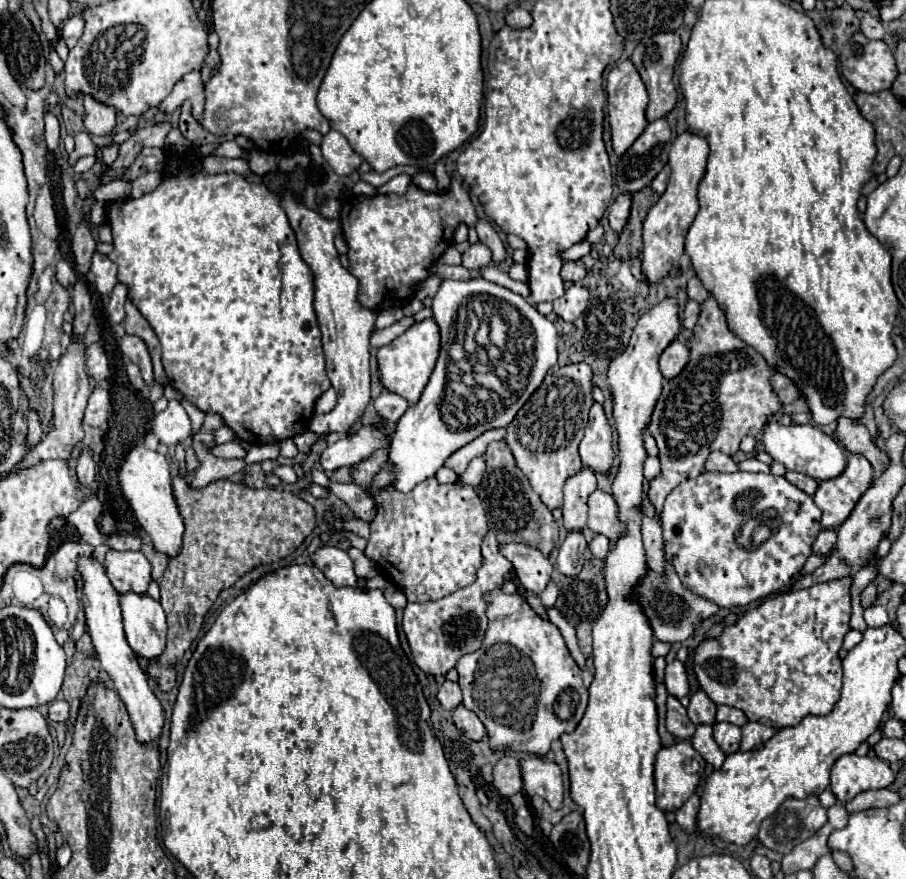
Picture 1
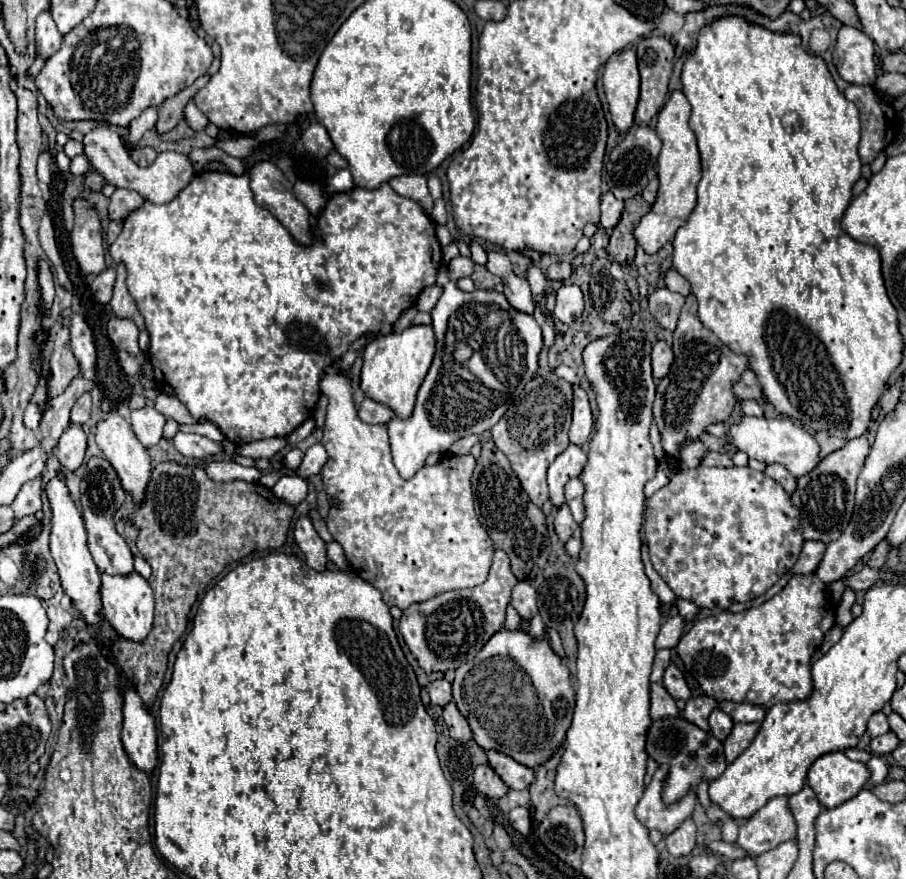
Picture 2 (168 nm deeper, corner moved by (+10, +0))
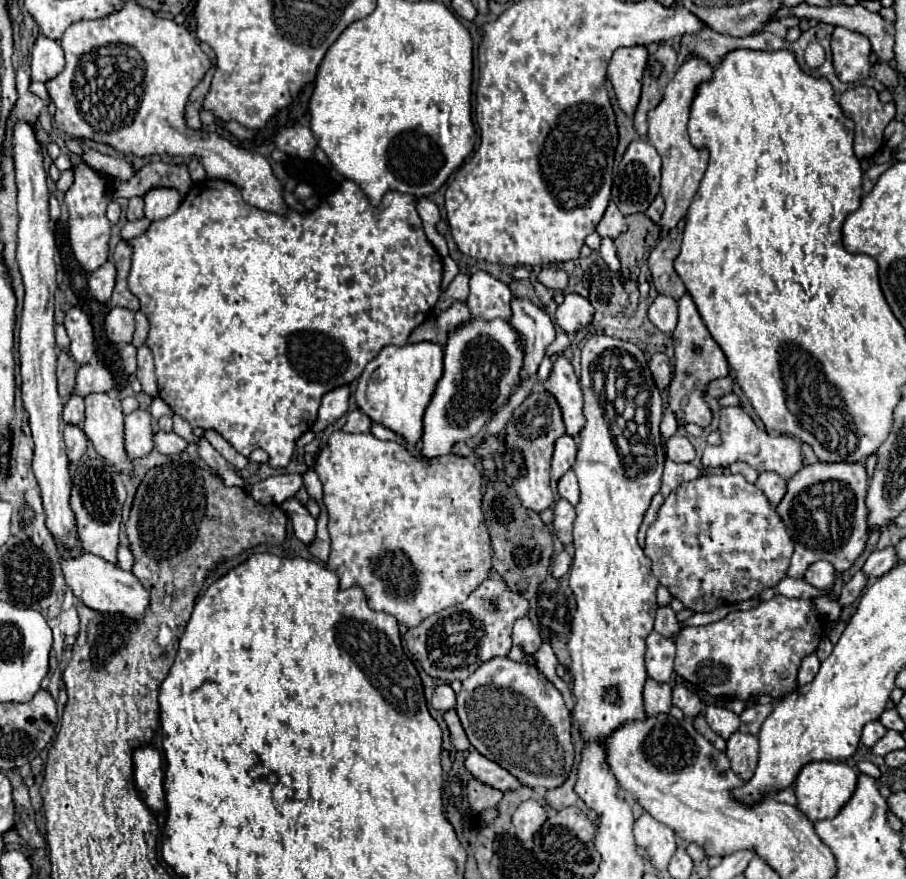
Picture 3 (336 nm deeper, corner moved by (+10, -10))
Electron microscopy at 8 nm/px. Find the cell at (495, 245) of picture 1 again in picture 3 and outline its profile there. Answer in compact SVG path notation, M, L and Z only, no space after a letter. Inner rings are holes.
M525 298L513 300L511 308L513 308L511 326L521 338L521 348L525 354L521 380L527 380L529 376L537 374L547 346L555 340L555 328L547 312L543 312Z

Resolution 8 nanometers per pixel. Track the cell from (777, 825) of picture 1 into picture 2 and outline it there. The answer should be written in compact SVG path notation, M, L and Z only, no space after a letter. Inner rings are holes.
M787 796L771 798L757 814L739 826L737 844L749 854L761 854L797 838L797 824Z

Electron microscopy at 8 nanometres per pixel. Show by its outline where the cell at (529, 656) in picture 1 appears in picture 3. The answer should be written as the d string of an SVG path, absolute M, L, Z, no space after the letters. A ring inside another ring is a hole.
M491 658L463 680L455 710L471 746L511 772L523 786L543 786L551 790L569 778L575 756L571 742L571 714L561 692L535 664Z

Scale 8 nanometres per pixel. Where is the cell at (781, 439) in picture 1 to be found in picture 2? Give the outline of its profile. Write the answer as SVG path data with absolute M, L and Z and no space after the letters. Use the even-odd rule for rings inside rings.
M743 416L739 424L733 424L729 428L729 434L733 438L733 444L739 450L747 452L749 458L755 458L755 460L765 462L765 464L773 464L773 462L783 464L797 478L809 474L821 462L817 440L805 428L801 428L797 422L793 422L789 418L751 418L751 416Z

